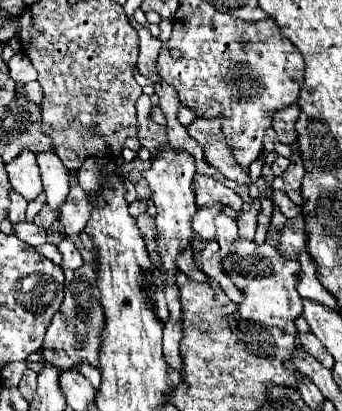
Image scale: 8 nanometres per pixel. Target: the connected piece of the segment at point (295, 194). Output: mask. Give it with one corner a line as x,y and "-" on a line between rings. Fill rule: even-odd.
293,151
291,165
289,165
287,171
283,173
283,179
285,179
287,195
289,195
289,199
291,199
295,205
301,205
301,203
303,203
303,197
301,197
301,181
303,181
303,175
305,175
303,171
305,171
305,167
303,167
301,155
299,155
299,151

